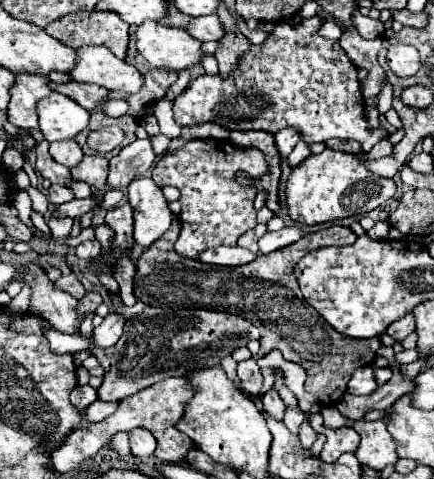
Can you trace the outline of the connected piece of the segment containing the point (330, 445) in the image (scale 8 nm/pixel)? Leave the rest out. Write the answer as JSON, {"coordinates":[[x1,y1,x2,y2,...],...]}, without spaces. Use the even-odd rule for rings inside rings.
{"coordinates":[[341,427,341,429,325,429,325,445,321,451,321,459,325,463,333,463,341,457,345,451,355,451,357,443,360,442,360,436,355,429,351,427]]}

